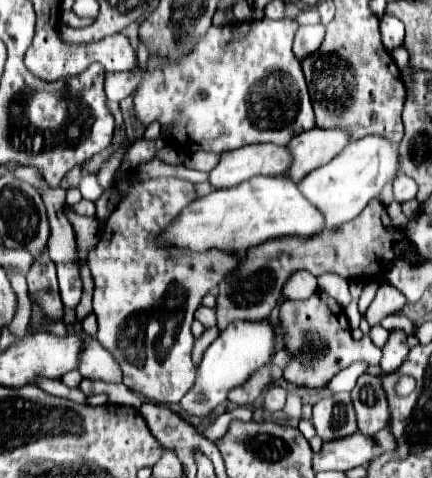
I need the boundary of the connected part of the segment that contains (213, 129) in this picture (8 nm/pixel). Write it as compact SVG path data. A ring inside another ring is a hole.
M261 19L261 21L243 21L243 23L231 23L225 27L211 27L203 41L199 41L199 45L195 45L195 49L191 51L191 57L183 57L183 61L177 61L175 65L171 65L171 61L155 61L155 57L149 57L147 67L135 67L131 71L125 73L107 73L105 77L105 93L109 101L121 101L123 97L133 97L133 107L135 107L135 117L137 121L141 121L143 125L149 125L153 121L161 123L161 131L169 131L173 135L173 139L187 151L211 151L211 153L223 153L223 151L231 151L231 149L239 149L243 145L249 143L275 143L275 145L287 145L295 135L309 131L315 127L315 115L313 115L313 105L309 99L309 91L307 91L307 83L301 71L301 63L297 61L297 57L291 51L291 43L295 37L295 31L299 29L299 23L295 19Z

